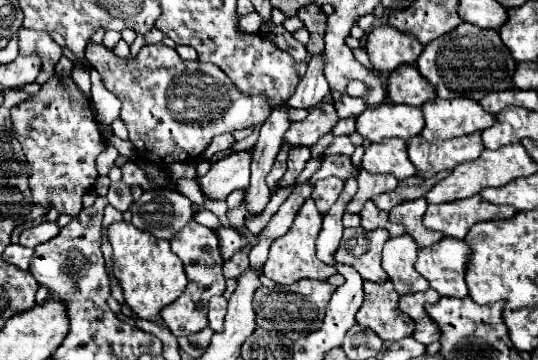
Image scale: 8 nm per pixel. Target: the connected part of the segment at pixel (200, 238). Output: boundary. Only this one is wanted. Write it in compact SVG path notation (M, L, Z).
M189 221L173 239L171 239L171 251L183 261L185 273L187 273L187 289L185 293L173 301L169 307L161 311L163 323L171 329L175 337L185 337L191 333L197 333L207 327L207 303L215 295L223 295L225 291L225 277L221 271L223 259L219 253L219 239L217 235L205 227L197 225L195 221Z

